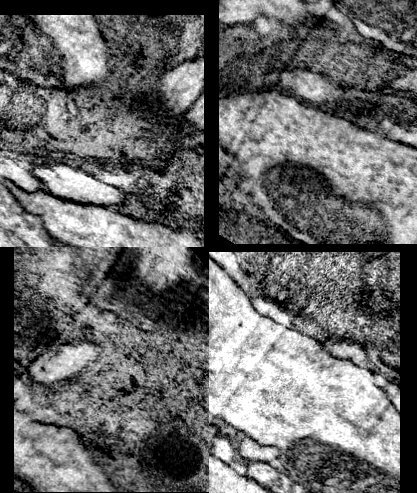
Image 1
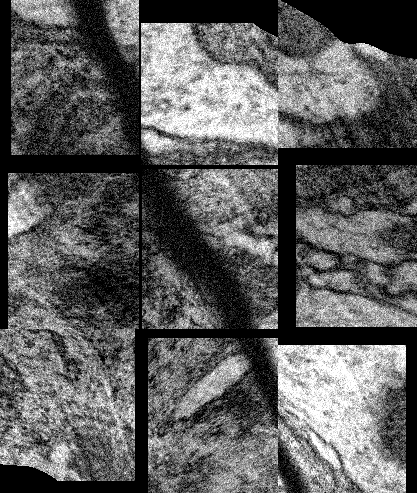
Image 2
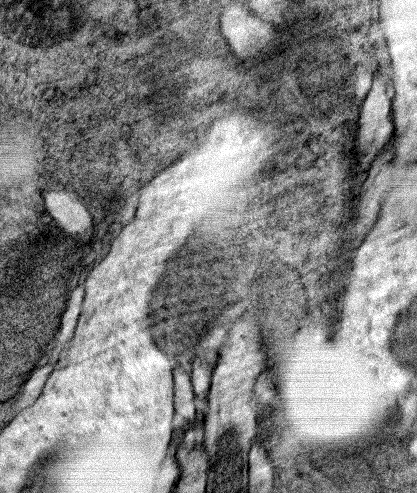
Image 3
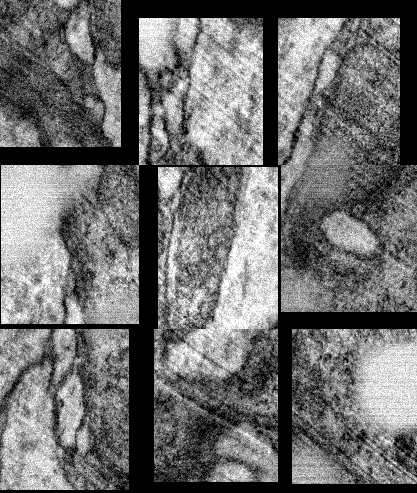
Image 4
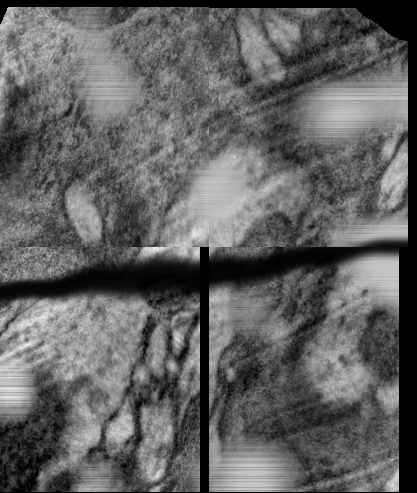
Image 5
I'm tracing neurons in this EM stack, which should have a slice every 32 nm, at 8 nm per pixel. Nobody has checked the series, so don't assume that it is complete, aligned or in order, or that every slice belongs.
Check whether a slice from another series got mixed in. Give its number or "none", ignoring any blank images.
none

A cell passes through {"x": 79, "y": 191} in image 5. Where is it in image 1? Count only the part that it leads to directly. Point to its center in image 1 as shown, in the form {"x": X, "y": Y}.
{"x": 57, "y": 364}

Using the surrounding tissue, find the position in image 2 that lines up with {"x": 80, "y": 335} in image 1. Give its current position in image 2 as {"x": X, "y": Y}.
{"x": 198, "y": 418}

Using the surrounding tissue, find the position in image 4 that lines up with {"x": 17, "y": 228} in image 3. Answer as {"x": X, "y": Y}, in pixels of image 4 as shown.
{"x": 397, "y": 202}

